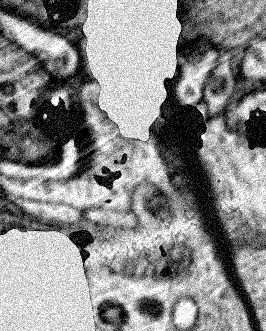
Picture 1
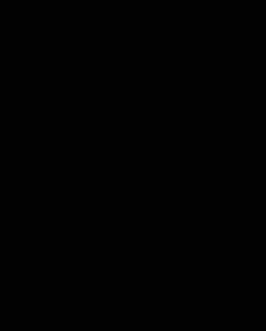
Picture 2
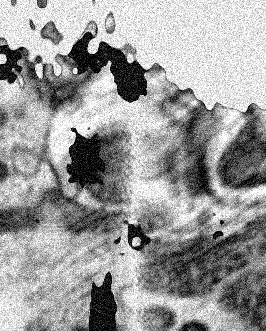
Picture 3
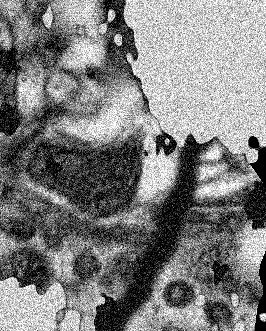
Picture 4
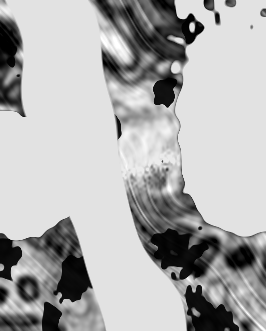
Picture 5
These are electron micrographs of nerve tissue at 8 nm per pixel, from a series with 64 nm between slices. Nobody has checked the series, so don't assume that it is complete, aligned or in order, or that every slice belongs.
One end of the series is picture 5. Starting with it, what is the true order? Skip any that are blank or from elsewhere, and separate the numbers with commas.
5, 4, 1, 3

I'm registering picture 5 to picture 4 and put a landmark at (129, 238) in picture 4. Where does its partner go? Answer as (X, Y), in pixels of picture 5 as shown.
(177, 212)

